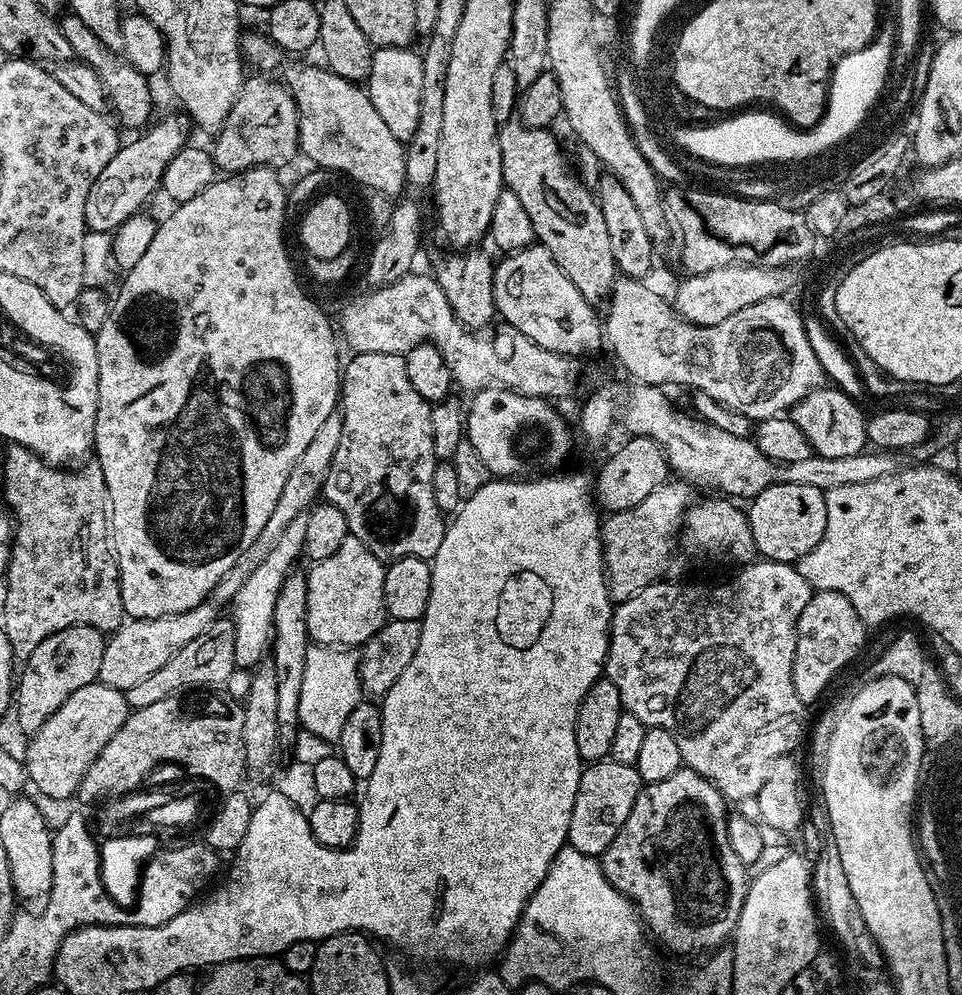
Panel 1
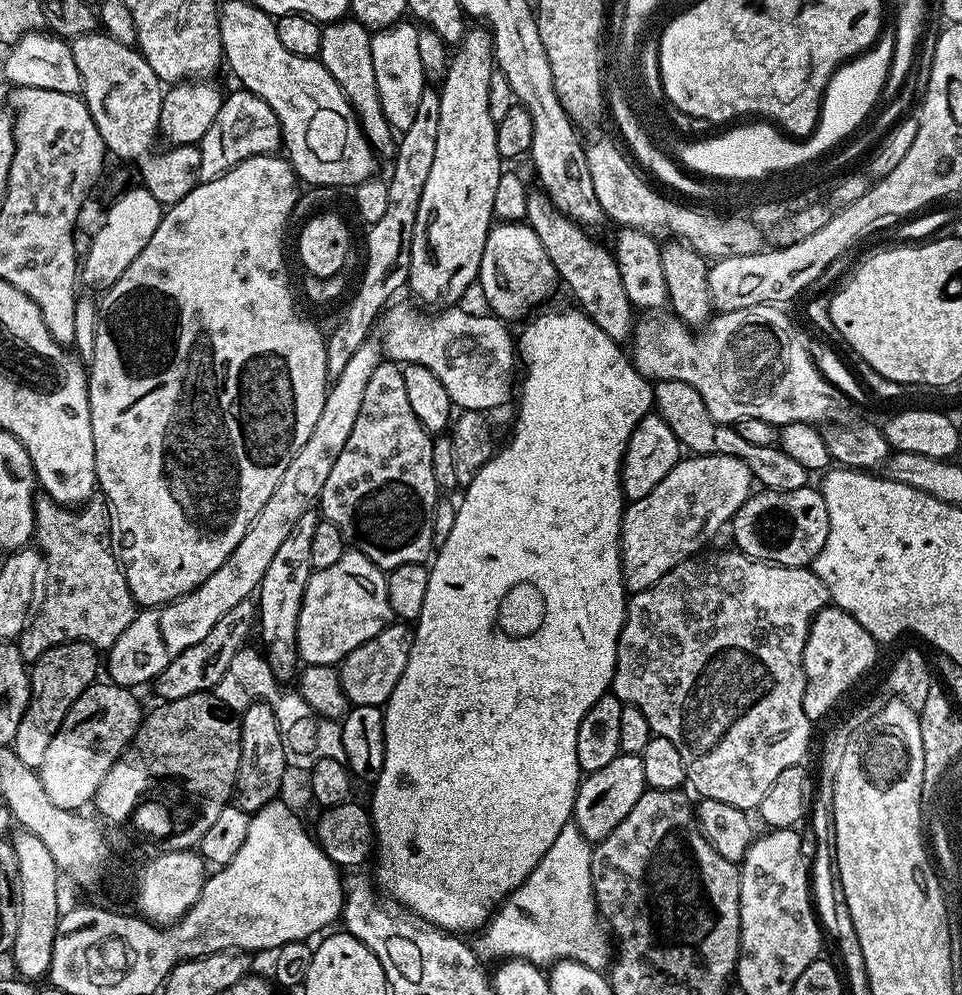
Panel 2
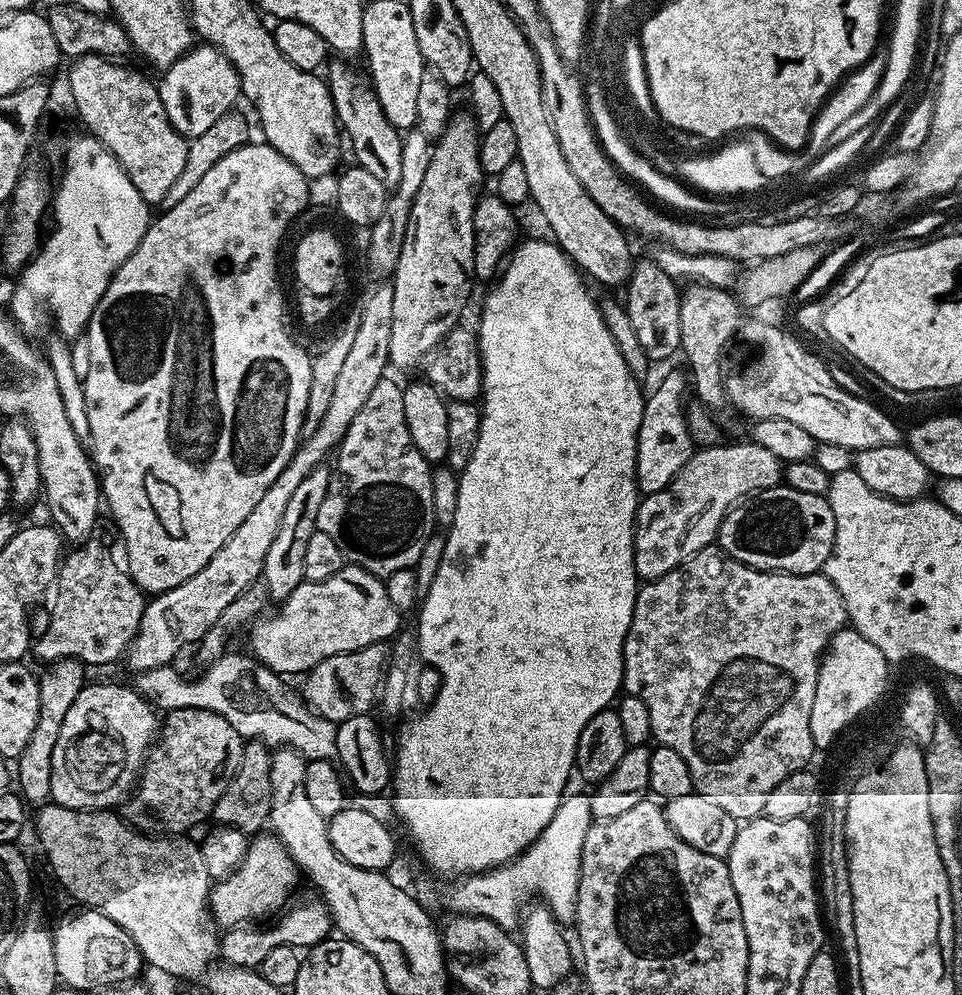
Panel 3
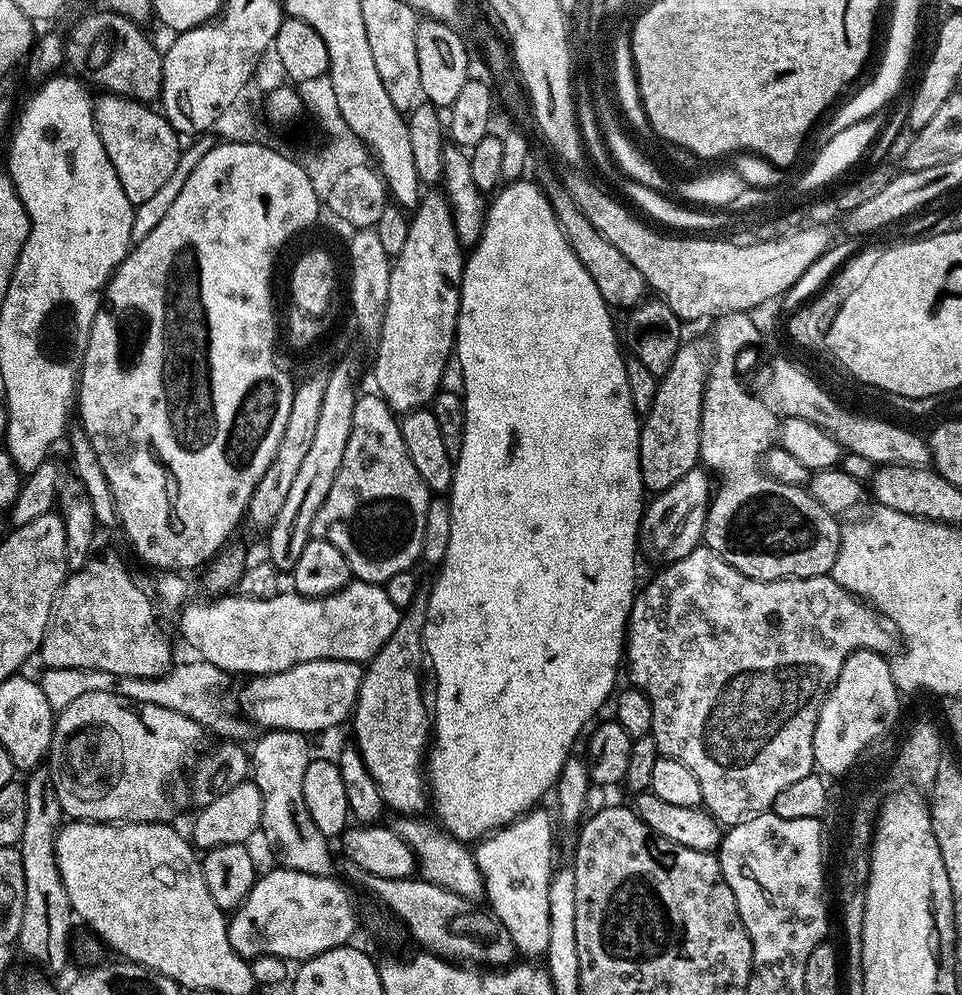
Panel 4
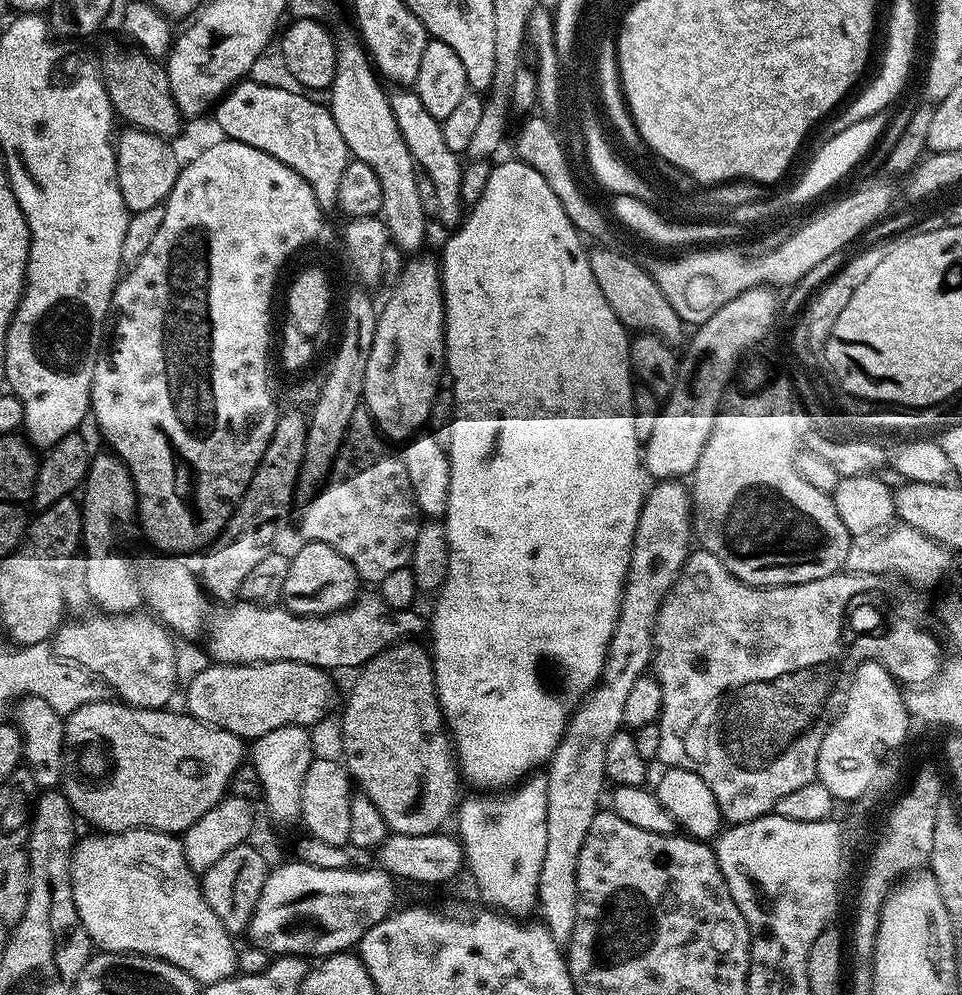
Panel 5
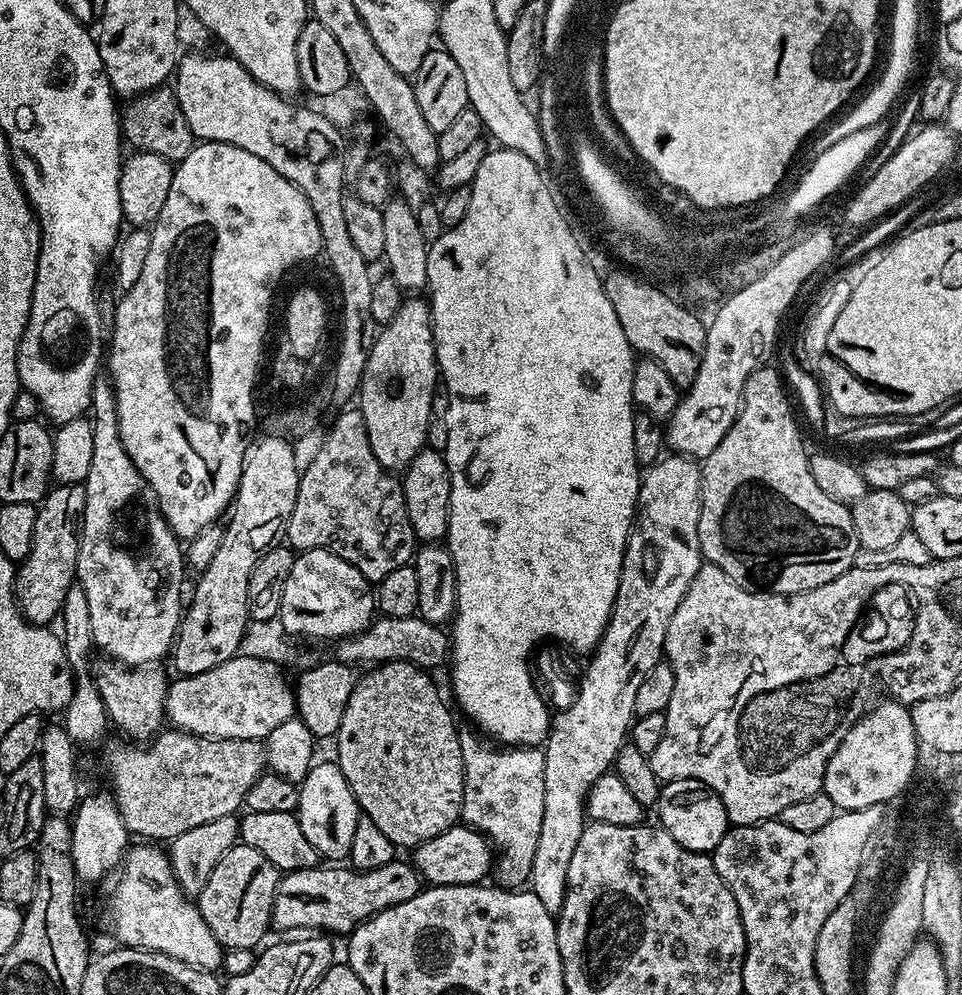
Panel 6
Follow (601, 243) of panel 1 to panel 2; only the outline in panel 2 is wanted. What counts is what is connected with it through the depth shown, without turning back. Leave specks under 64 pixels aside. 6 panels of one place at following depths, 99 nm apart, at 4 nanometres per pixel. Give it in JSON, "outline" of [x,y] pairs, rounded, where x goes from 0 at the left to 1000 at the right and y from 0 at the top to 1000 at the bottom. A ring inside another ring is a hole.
{"outline":[[[563,191],[549,195],[549,219],[547,224],[559,235],[572,263],[578,269],[579,278],[595,292],[602,313],[646,348],[652,347],[659,337],[659,311],[651,299],[651,287],[647,287],[647,275],[642,275],[639,256],[619,241],[614,232],[608,231],[591,217],[586,217],[574,205],[574,200]]]}

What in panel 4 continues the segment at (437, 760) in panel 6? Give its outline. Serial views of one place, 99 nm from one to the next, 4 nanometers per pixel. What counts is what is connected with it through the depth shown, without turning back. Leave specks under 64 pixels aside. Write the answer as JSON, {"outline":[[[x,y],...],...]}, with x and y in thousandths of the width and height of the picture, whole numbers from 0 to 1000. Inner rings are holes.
{"outline":[[[438,589],[430,597],[430,605],[419,612],[414,629],[410,629],[410,637],[401,641],[401,645],[392,653],[390,659],[381,664],[378,671],[376,689],[372,693],[370,713],[366,715],[364,729],[368,750],[374,755],[376,766],[380,766],[380,774],[385,774],[385,782],[393,790],[400,809],[409,817],[417,820],[436,821],[437,816],[447,808],[447,788],[443,783],[443,757],[447,752],[447,716],[441,713],[441,695],[437,692],[437,670],[442,670],[441,653],[441,620],[445,617],[444,590]]]}

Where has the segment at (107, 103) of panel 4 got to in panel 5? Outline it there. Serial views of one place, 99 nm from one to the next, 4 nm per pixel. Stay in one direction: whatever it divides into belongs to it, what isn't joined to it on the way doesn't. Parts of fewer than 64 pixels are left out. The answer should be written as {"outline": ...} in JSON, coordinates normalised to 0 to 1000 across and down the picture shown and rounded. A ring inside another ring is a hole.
{"outline":[[[136,127],[128,130],[130,133],[120,138],[121,150],[121,182],[127,195],[127,203],[134,214],[155,211],[156,208],[169,205],[177,191],[181,191],[181,183],[187,174],[187,166],[181,159],[178,144],[169,137],[161,137],[147,129]]]}

